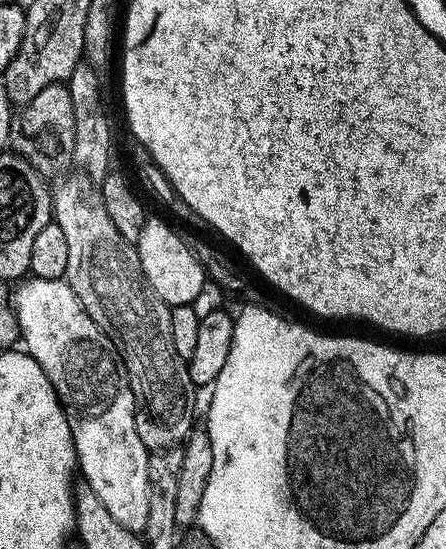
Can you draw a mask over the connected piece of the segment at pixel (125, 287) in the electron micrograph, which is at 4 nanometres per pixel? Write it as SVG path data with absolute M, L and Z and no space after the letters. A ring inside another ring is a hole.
M71 172L59 180L53 186L53 221L59 225L61 232L65 232L65 241L69 244L69 268L65 280L101 332L115 341L115 349L123 359L131 381L131 391L135 394L137 436L141 436L148 448L178 447L193 429L191 421L195 418L195 402L191 399L193 387L187 363L184 358L177 356L177 348L173 348L173 331L169 321L171 307L161 300L161 296L157 296L157 292L153 292L141 268L136 243L125 240L125 236L117 232L113 220L109 220L103 195L89 176L82 172Z

